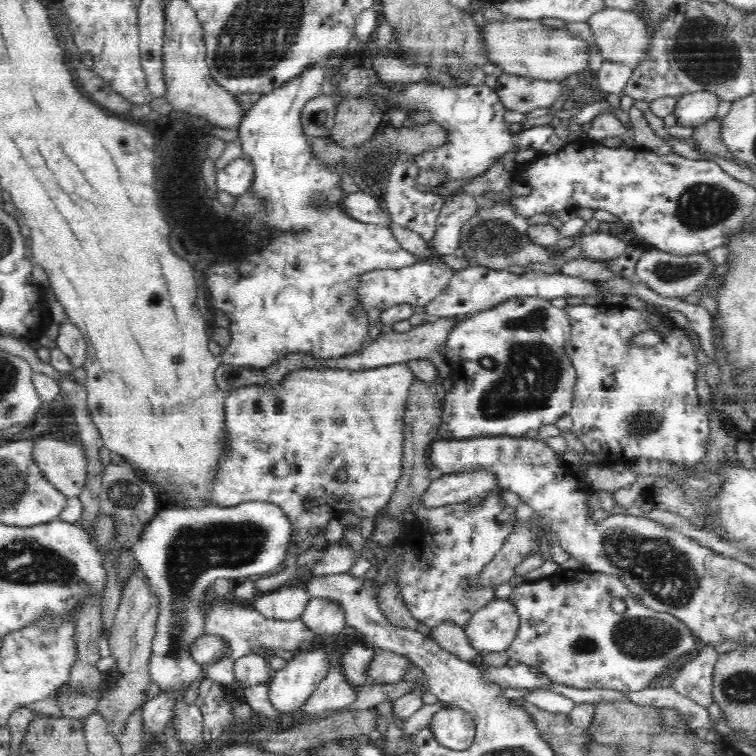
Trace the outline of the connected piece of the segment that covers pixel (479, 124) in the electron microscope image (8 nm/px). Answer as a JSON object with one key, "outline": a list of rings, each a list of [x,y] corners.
{"outline":[[[369,62],[358,64],[346,74],[343,73],[340,80],[332,86],[329,97],[336,109],[347,100],[361,100],[378,105],[384,113],[389,110],[400,110],[407,116],[414,116],[428,112],[434,123],[441,124],[450,131],[450,144],[438,150],[417,154],[418,166],[422,169],[446,167],[452,173],[452,180],[478,176],[485,172],[494,160],[509,152],[513,146],[540,153],[540,149],[553,133],[553,127],[546,121],[527,131],[511,133],[503,120],[506,108],[499,101],[496,91],[484,83],[456,86],[456,84],[432,82],[427,79],[409,84],[384,82]]]}

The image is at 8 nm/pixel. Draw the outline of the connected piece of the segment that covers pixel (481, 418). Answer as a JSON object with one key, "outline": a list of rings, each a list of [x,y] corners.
{"outline":[[[514,296],[491,310],[469,315],[468,318],[454,317],[444,349],[447,361],[458,370],[460,378],[453,381],[441,400],[440,438],[530,435],[568,413],[572,408],[571,400],[577,380],[576,368],[567,353],[570,335],[567,310],[556,308],[550,298],[538,296]]]}

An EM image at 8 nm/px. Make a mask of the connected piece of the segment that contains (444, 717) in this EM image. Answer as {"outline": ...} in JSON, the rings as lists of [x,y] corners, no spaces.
{"outline":[[[458,707],[440,710],[434,715],[429,728],[443,746],[454,751],[467,750],[476,740],[474,716]]]}

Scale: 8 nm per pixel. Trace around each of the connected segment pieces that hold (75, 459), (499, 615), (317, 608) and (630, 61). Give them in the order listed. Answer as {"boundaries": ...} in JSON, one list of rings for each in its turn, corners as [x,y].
{"boundaries":[[[[38,438],[31,442],[31,455],[41,477],[64,498],[82,494],[87,474],[80,446],[64,440]]],[[[490,600],[478,607],[464,624],[469,647],[479,656],[488,652],[506,652],[519,629],[519,618],[507,600]]],[[[310,595],[301,619],[314,631],[328,633],[331,636],[340,634],[347,624],[346,611],[340,601],[314,595]]],[[[607,7],[606,10],[592,16],[587,22],[596,39],[602,62],[607,64],[621,64],[632,70],[644,66],[652,55],[653,32],[650,18],[639,11],[625,11],[618,8]]]]}

